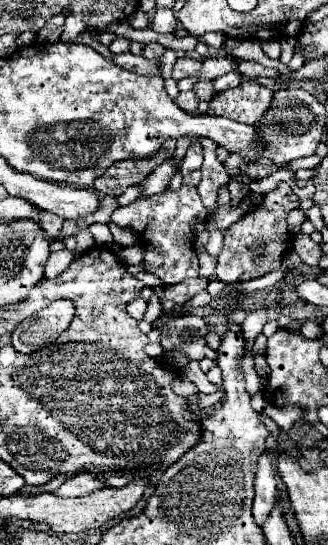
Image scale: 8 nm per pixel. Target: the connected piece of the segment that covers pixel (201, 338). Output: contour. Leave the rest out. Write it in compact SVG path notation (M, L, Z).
M181 316L173 322L161 326L161 338L159 344L165 352L181 350L189 356L189 360L201 360L201 358L217 358L217 354L207 348L205 334L207 324L199 316Z

